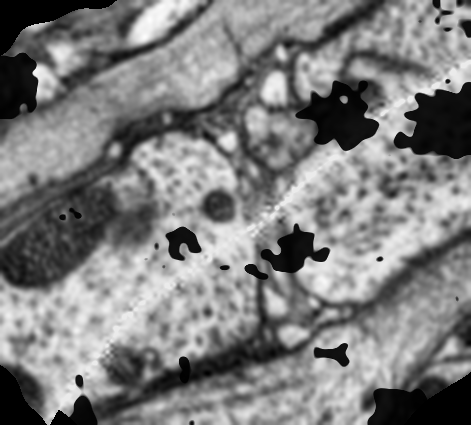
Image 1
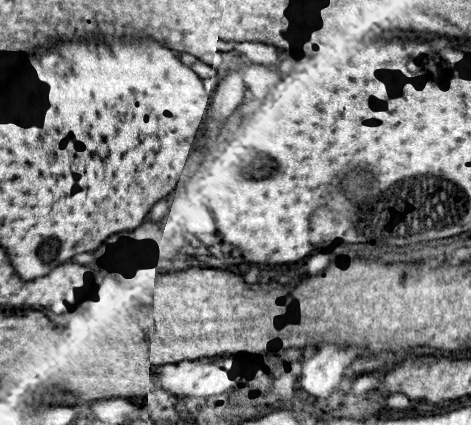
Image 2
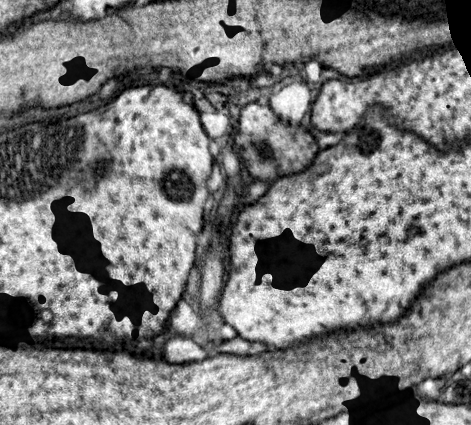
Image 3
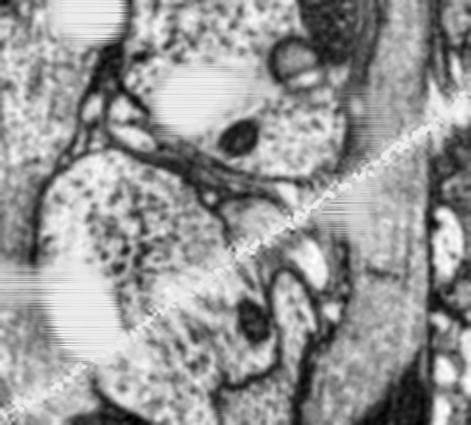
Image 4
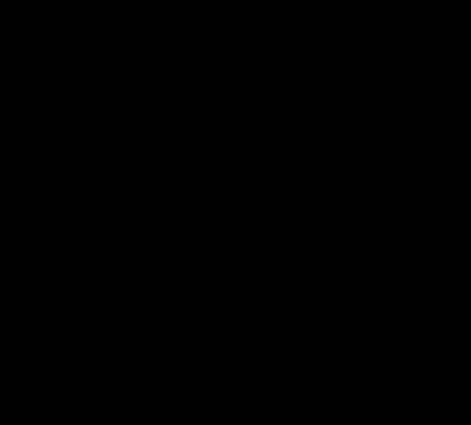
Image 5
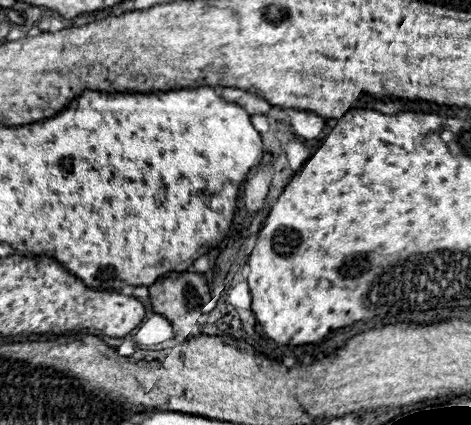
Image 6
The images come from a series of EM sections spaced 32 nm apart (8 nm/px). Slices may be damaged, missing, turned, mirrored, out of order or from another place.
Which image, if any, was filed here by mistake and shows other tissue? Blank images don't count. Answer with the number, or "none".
none

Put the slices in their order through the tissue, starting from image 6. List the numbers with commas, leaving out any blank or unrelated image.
6, 3, 1, 2, 4

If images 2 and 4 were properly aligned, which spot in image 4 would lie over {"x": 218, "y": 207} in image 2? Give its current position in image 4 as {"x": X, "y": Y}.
{"x": 275, "y": 173}

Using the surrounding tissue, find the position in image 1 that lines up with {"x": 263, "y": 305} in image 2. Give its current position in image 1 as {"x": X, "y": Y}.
{"x": 141, "y": 100}

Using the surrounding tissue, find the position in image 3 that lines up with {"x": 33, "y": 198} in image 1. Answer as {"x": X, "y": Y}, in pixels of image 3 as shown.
{"x": 15, "y": 112}

